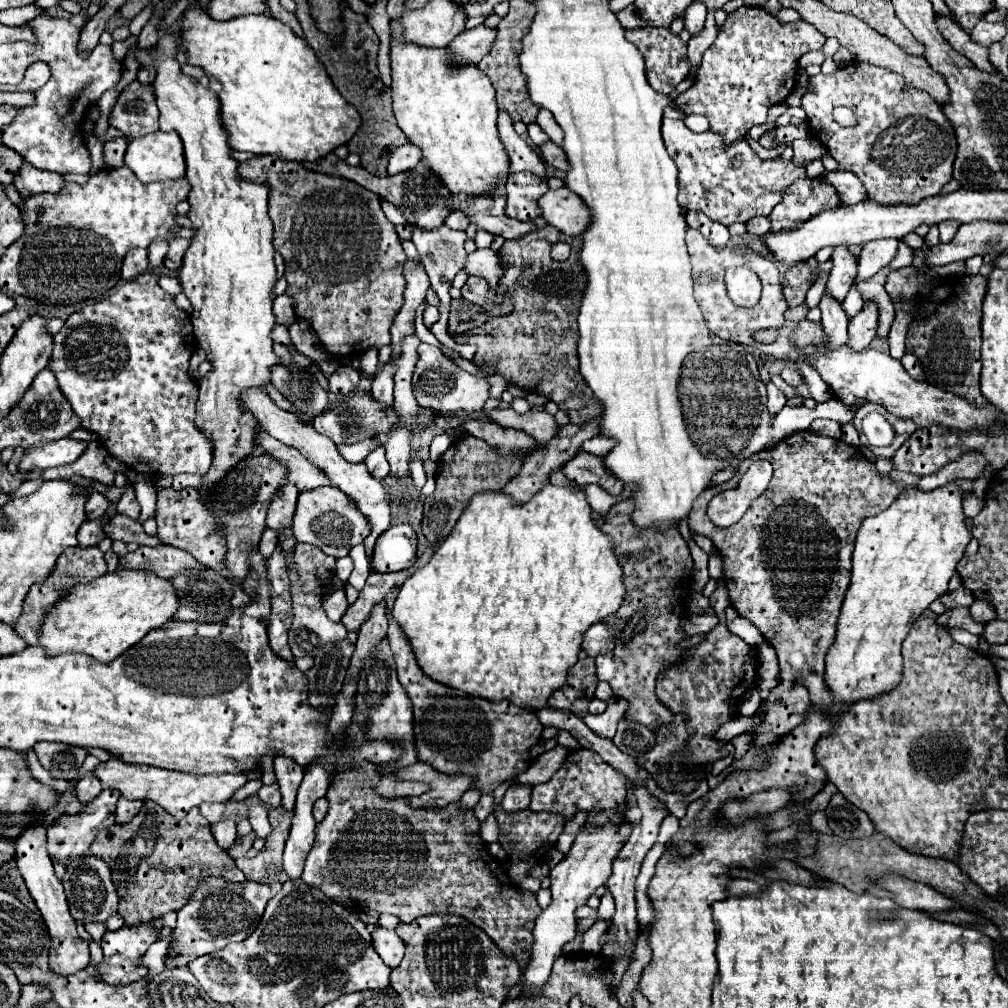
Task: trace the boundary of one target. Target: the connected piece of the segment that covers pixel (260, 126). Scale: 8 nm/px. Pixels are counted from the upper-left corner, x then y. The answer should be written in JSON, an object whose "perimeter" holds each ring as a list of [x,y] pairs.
{"perimeter":[[[188,7],[182,19],[180,47],[190,65],[204,69],[210,89],[218,95],[220,119],[228,133],[228,145],[234,151],[276,155],[292,161],[318,161],[336,147],[348,143],[360,127],[358,111],[348,107],[344,97],[332,87],[332,81],[314,51],[298,39],[290,27],[270,15],[240,15],[230,21],[214,21],[206,9]]]}

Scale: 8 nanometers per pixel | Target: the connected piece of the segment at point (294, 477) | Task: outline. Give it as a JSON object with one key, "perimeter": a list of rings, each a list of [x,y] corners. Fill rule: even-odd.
{"perimeter":[[[266,431],[258,433],[258,443],[264,447],[266,453],[274,455],[274,459],[278,459],[288,467],[288,481],[294,483],[298,491],[312,491],[322,485],[332,485],[328,483],[328,477],[324,475],[324,471],[320,471],[316,465],[304,459],[300,451],[280,443],[278,439],[270,437]]]}

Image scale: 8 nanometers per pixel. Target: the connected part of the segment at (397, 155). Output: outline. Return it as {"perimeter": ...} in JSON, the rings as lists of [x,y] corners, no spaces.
{"perimeter":[[[404,143],[392,153],[390,163],[388,163],[388,175],[396,175],[400,171],[414,169],[418,161],[420,161],[420,149],[414,143]]]}

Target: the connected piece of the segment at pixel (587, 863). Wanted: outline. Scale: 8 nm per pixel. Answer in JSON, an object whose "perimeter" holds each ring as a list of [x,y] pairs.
{"perimeter":[[[628,805],[612,809],[612,811],[600,811],[598,815],[594,815],[594,819],[590,823],[594,827],[598,827],[598,831],[588,831],[586,827],[582,827],[578,831],[574,843],[572,843],[572,849],[550,871],[552,903],[536,919],[536,927],[534,927],[534,939],[536,939],[536,943],[534,943],[532,959],[530,959],[528,967],[526,967],[526,971],[522,973],[522,985],[524,985],[524,989],[530,987],[532,993],[538,993],[542,989],[542,985],[550,977],[554,959],[560,955],[562,947],[568,941],[572,941],[574,935],[576,935],[576,917],[574,917],[576,907],[584,905],[588,901],[588,897],[600,885],[604,885],[608,881],[608,875],[612,871],[612,859],[616,859],[616,855],[620,853],[620,847],[624,847],[624,841],[626,841],[618,833],[620,825],[626,823],[626,819],[624,819],[626,809],[628,809]]]}

